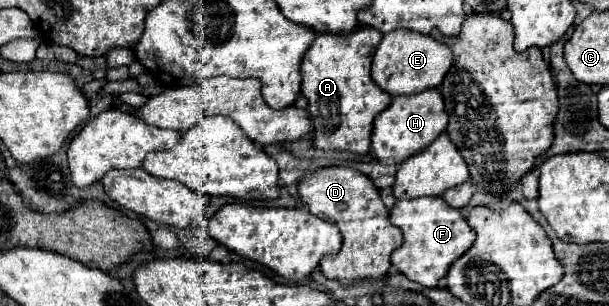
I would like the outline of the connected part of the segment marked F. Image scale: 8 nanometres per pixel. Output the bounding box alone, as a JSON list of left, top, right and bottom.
[389,198,475,288]

